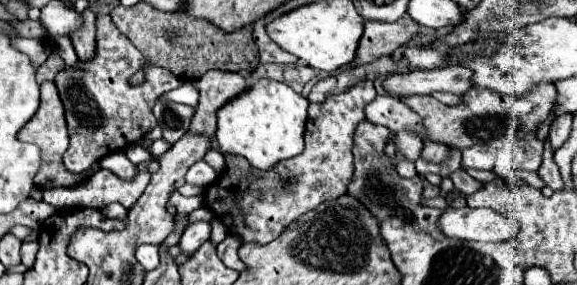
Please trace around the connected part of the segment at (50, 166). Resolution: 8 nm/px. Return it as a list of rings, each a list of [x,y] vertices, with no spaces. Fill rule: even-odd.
[[[43,81],[41,83],[41,105],[39,105],[37,113],[31,117],[31,121],[27,121],[23,125],[23,129],[17,133],[17,139],[19,141],[27,141],[27,143],[37,143],[37,147],[41,149],[41,169],[33,177],[35,187],[39,187],[39,189],[53,189],[53,187],[81,185],[85,181],[83,175],[73,175],[63,165],[63,153],[67,151],[69,135],[67,135],[67,125],[65,125],[63,103],[59,99],[59,93],[57,93],[53,81]]]

